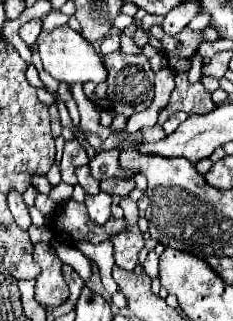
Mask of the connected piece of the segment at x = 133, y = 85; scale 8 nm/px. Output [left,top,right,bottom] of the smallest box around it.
[103,51,153,117]

